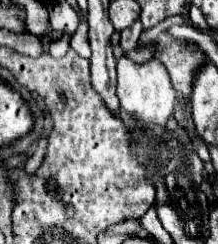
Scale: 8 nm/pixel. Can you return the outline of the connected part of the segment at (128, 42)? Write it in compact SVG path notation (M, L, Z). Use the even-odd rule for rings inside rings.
M136 21L132 27L124 29L124 31L120 33L120 45L122 45L122 49L124 49L124 51L134 49L134 47L136 47L136 41L138 41L138 37L140 37L142 31L144 31L144 29L142 29L142 23L140 23L140 21Z

